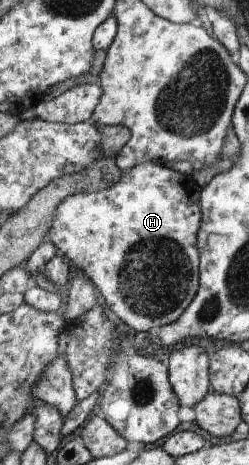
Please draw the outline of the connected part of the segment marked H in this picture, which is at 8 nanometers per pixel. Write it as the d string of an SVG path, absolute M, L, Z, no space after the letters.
M148 162L140 164L135 168L125 170L121 181L111 188L105 187L98 191L81 192L65 199L65 203L61 203L61 207L57 211L57 217L53 221L53 227L49 231L48 238L53 239L53 243L57 243L60 252L70 260L73 268L79 272L83 271L98 288L103 298L105 298L105 305L111 315L129 325L136 332L155 333L180 319L181 315L192 306L192 302L196 299L200 290L201 253L198 247L198 235L203 221L200 207L202 189L192 175L174 171L163 163Z

